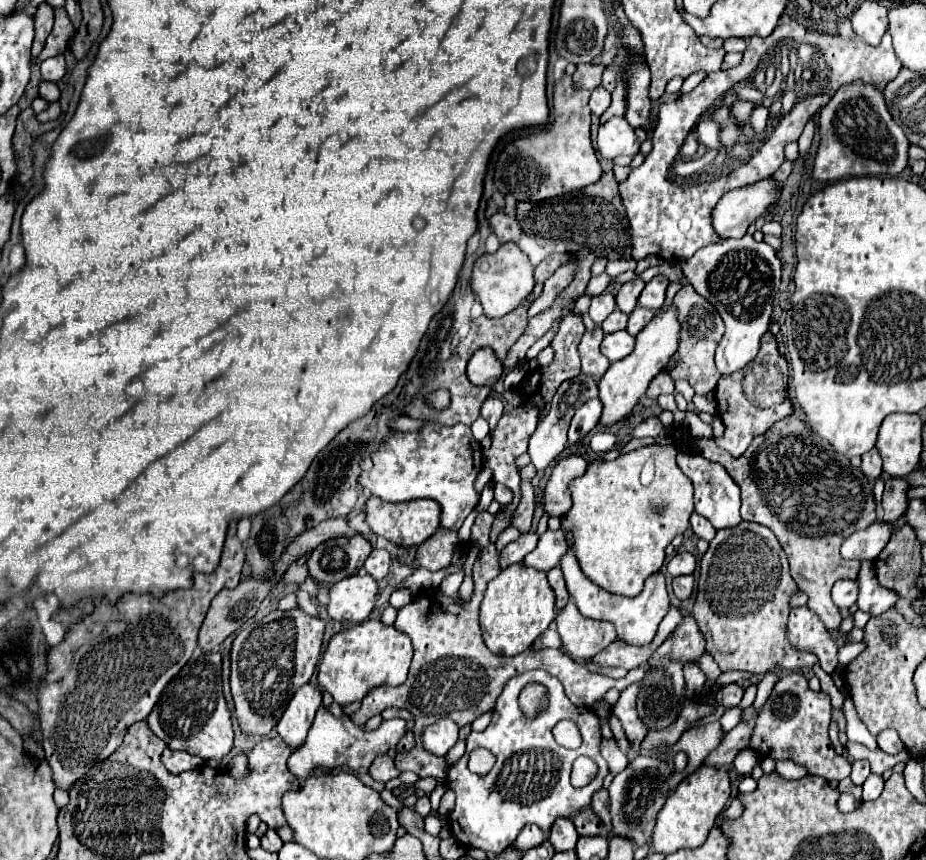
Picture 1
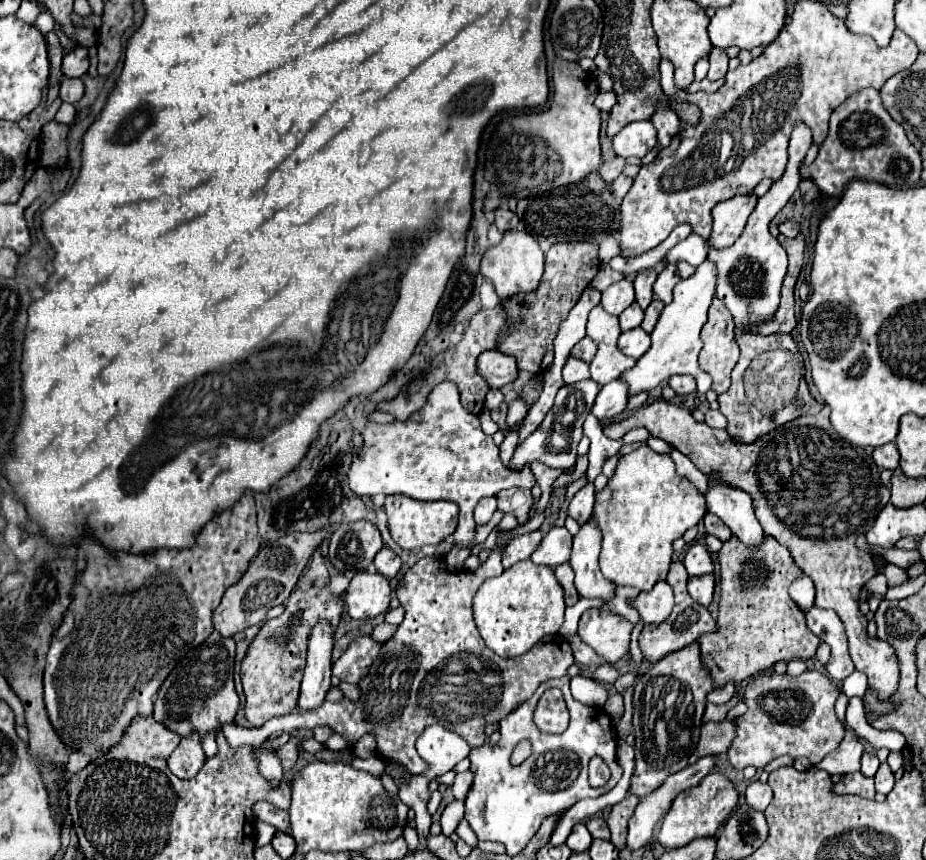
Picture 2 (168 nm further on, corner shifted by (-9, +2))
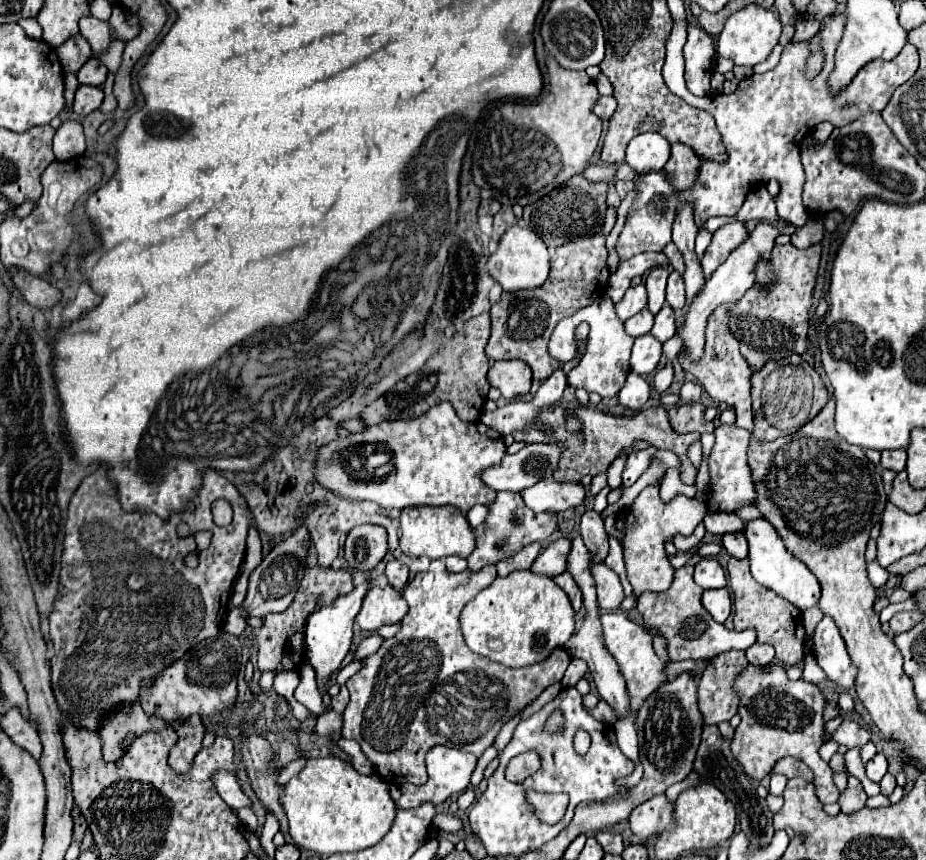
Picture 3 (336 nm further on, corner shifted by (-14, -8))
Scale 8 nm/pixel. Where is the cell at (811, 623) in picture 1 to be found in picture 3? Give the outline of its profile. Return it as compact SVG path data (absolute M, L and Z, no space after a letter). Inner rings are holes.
M823 617L815 629L815 659L825 675L841 689L851 689L855 685L857 667L847 655L843 637L831 617Z

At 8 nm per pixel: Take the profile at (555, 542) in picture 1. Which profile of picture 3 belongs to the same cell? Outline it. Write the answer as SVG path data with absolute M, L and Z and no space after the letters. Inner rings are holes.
M557 539L553 541L543 553L535 559L531 571L541 573L547 577L555 577L567 569L567 555L571 551L571 541L569 539Z

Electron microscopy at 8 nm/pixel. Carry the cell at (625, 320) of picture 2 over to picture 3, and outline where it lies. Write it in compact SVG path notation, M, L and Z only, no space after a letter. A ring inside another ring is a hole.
M643 309L635 317L625 321L625 331L631 337L641 337L641 335L649 333L651 327L653 327L653 315L649 313L649 309Z

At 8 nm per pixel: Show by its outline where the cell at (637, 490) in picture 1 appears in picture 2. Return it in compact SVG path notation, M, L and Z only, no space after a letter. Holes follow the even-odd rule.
M650 447L620 457L608 487L596 493L594 517L602 529L600 569L614 585L650 591L658 581L666 579L672 561L672 541L682 537L686 529L698 525L706 515L706 499L698 489L676 475L670 455L660 455Z

